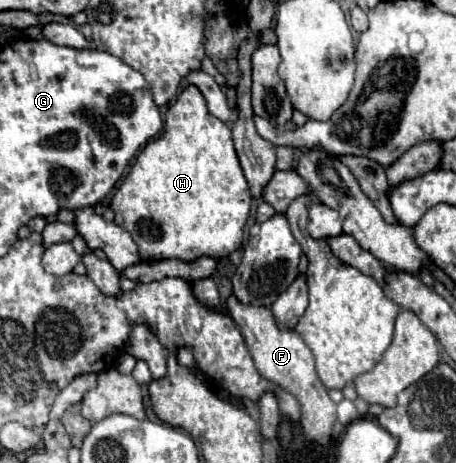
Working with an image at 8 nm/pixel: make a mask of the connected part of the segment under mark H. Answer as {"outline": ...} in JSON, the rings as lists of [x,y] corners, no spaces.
{"outline":[[[187,85],[165,115],[163,133],[143,147],[121,181],[111,199],[111,209],[115,213],[115,223],[133,235],[141,255],[195,261],[199,257],[221,259],[241,247],[251,203],[249,185],[233,147],[231,127],[207,111],[205,97],[195,85]]]}

